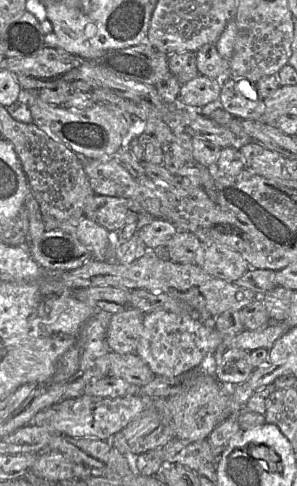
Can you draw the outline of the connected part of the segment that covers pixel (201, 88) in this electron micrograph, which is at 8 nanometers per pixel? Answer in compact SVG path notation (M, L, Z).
M200 74L181 85L177 102L194 108L202 108L210 103L218 103L221 89L221 80Z

